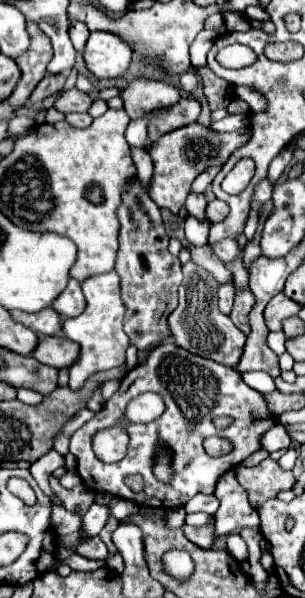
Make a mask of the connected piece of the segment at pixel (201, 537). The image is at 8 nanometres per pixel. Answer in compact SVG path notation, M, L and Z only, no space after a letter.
M213 523L211 525L203 525L203 527L189 527L189 525L185 525L185 535L187 535L189 541L193 541L195 545L199 545L203 549L211 549L215 539L217 539Z

